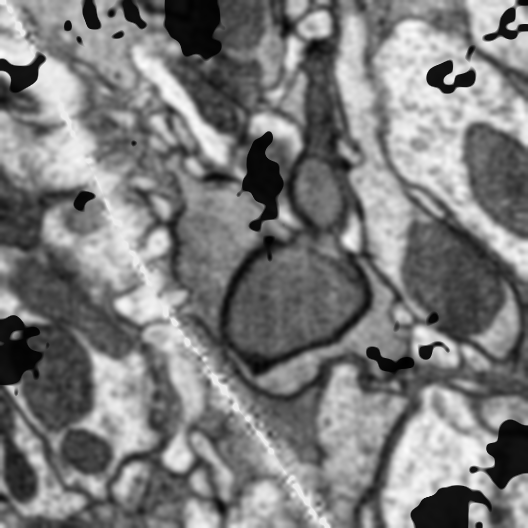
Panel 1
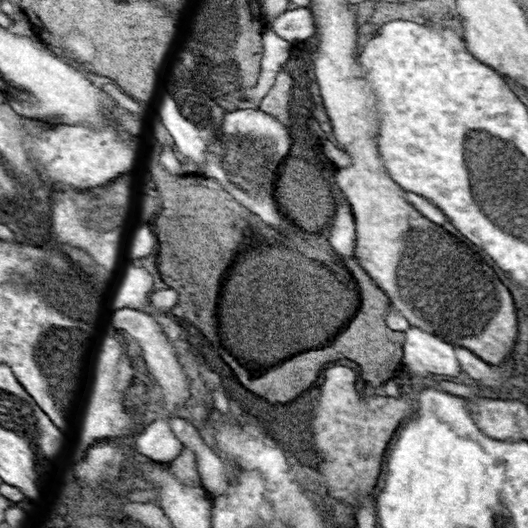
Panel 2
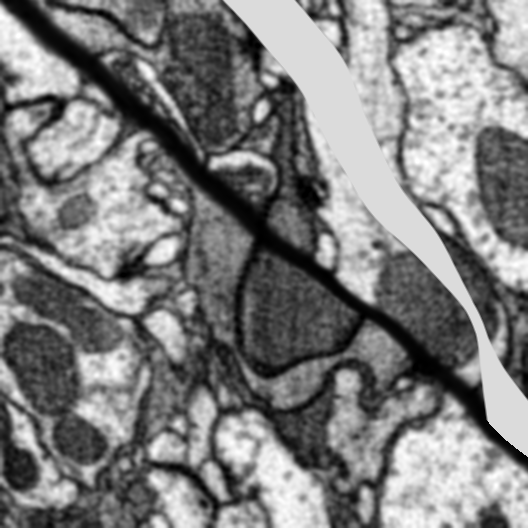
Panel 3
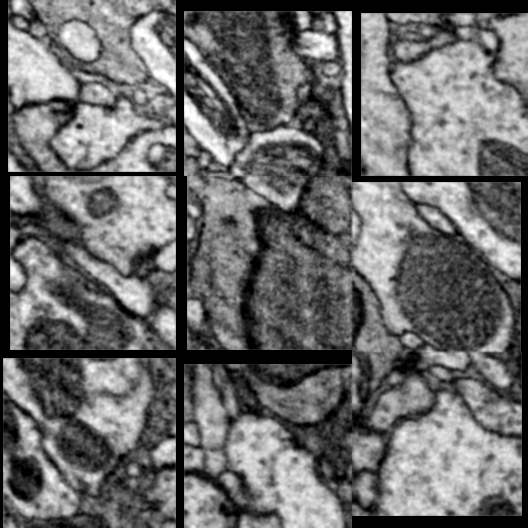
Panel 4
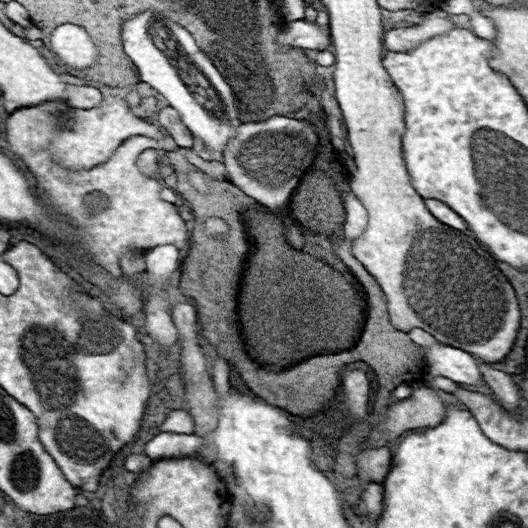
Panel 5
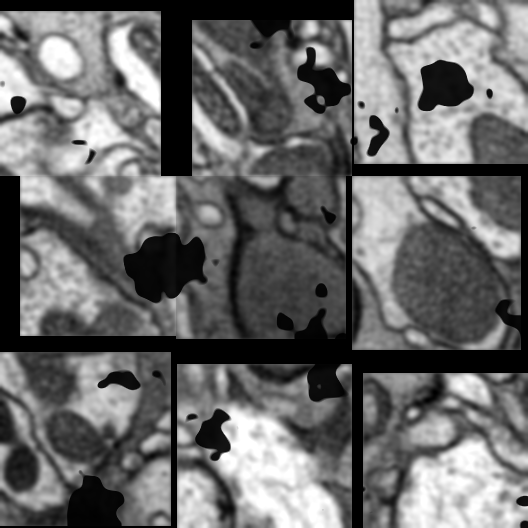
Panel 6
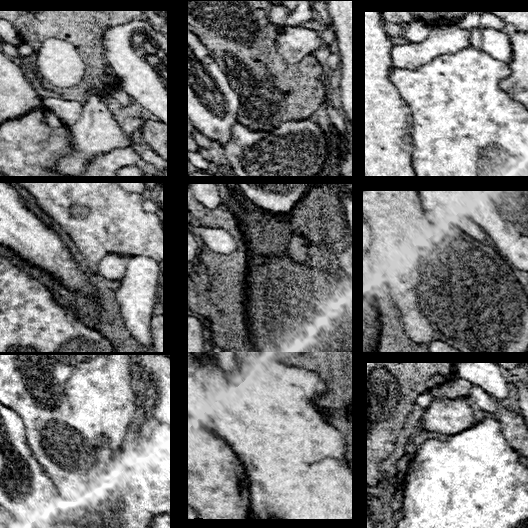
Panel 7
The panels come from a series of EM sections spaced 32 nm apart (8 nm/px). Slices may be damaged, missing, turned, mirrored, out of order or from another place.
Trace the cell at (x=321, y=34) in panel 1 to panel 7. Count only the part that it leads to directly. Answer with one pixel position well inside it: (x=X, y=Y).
(x=292, y=44)

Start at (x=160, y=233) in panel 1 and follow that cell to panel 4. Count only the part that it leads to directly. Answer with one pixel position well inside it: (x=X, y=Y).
(x=171, y=258)

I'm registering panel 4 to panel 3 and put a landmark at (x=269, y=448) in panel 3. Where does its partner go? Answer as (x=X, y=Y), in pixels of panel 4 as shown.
(x=283, y=460)

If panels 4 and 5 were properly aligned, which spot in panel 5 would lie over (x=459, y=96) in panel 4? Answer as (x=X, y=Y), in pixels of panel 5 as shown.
(x=451, y=83)

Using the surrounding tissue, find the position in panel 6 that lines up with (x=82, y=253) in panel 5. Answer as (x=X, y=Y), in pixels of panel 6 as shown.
(x=101, y=236)

